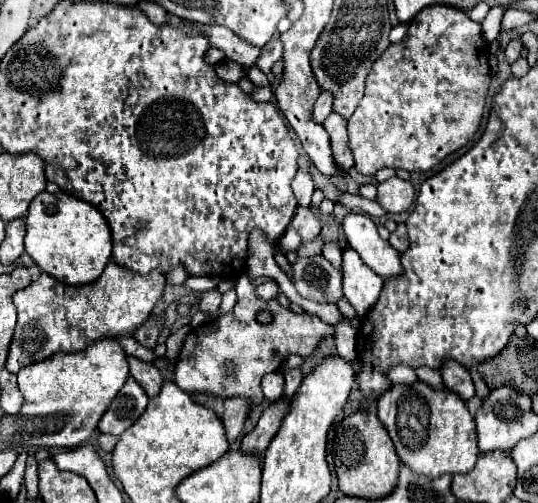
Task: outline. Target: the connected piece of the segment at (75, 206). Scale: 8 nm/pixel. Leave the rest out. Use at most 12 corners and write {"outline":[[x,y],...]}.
{"outline":[[65,192],[29,206],[25,252],[63,284],[97,280],[111,230]]}

